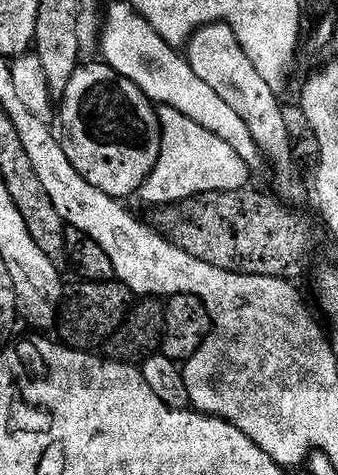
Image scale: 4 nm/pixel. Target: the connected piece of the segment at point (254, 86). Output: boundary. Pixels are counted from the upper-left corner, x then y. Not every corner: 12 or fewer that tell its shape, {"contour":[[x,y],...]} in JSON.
{"contour":[[225,22],[202,26],[187,63],[279,166],[282,197],[309,190],[291,178],[291,130],[280,95]]}

